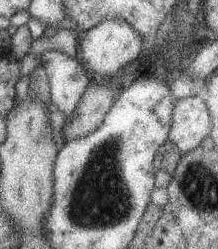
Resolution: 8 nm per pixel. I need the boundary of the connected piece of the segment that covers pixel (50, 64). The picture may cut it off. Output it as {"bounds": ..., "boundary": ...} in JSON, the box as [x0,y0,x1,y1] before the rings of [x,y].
{"bounds":[40,50,89,121],"boundary":[[[57,50],[42,51],[40,60],[49,80],[52,109],[64,115],[64,121],[89,85],[85,68],[76,57]]]}

